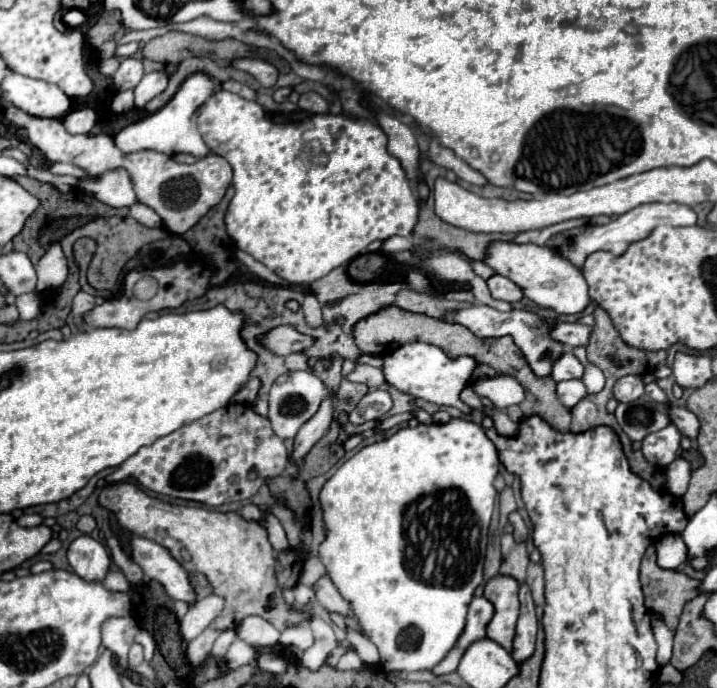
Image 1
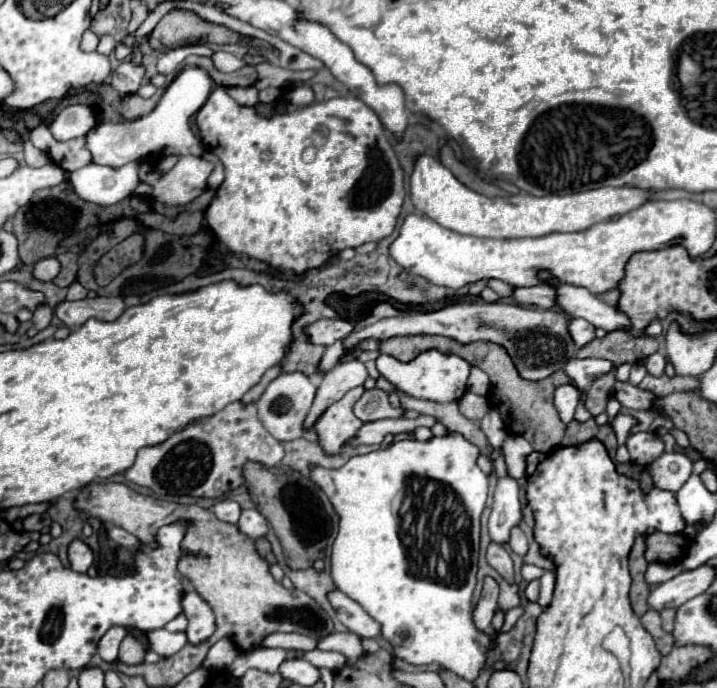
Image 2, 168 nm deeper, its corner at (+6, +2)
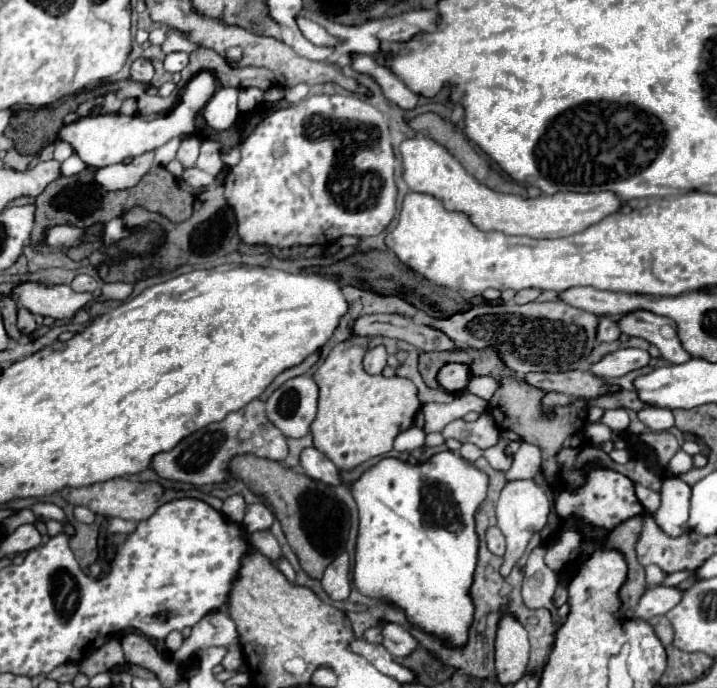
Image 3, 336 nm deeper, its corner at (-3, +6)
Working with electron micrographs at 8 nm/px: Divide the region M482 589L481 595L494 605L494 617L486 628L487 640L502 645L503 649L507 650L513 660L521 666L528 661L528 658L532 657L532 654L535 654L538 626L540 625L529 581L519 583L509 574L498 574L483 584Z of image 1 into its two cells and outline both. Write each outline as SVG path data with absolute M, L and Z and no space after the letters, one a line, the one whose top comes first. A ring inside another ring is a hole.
M498 574L483 584L482 589L481 595L494 605L494 617L486 628L487 640L499 643L511 654L520 614L520 583L509 574Z
M529 581L520 583L520 614L516 622L516 635L512 641L512 657L521 666L535 654L536 639L540 620L537 616L536 604L530 589Z

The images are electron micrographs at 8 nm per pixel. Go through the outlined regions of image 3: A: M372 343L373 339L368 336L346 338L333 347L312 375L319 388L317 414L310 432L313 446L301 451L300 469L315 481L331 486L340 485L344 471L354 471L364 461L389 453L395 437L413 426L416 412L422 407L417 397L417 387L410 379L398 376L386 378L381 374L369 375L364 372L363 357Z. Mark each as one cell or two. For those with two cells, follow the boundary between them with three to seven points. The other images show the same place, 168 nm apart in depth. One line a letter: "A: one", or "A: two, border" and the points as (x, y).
A: two, border (312, 446), (321, 451), (343, 471)

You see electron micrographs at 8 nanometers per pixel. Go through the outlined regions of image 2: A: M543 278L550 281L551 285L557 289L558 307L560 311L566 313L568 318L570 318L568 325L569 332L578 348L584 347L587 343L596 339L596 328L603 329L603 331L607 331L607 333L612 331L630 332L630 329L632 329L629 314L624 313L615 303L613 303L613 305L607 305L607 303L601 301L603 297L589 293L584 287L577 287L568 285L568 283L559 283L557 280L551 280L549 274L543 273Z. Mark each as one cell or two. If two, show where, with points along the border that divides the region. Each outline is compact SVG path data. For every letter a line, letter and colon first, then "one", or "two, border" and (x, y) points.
A: two, border (570, 318), (584, 318), (596, 327)

